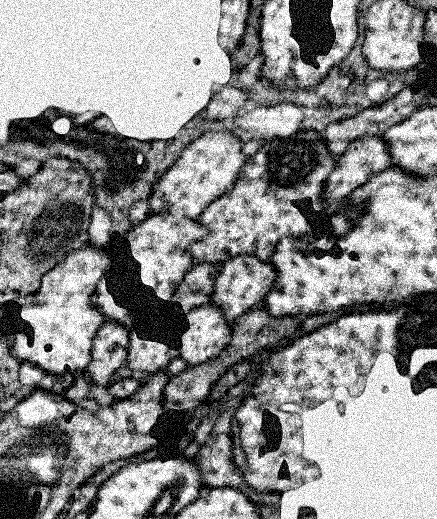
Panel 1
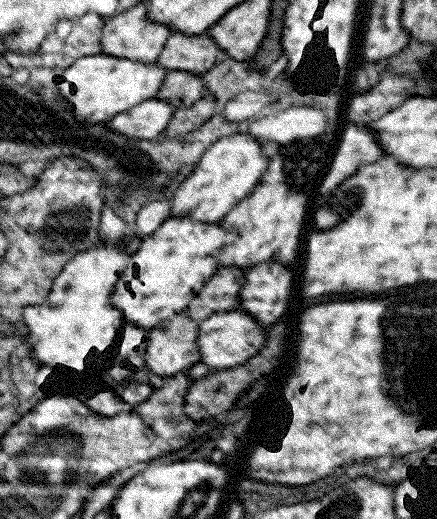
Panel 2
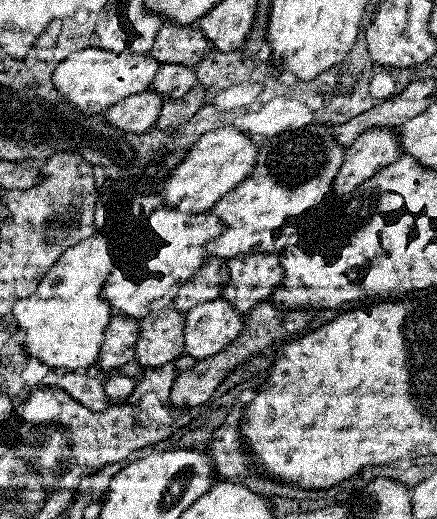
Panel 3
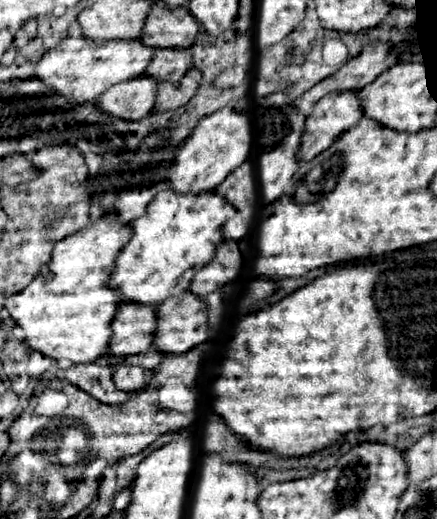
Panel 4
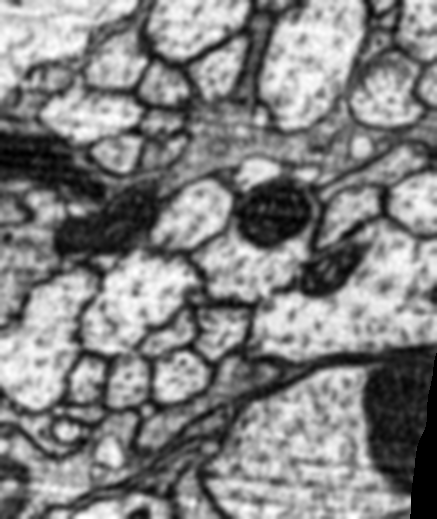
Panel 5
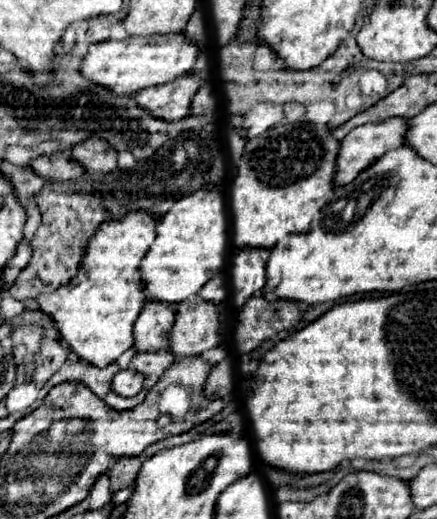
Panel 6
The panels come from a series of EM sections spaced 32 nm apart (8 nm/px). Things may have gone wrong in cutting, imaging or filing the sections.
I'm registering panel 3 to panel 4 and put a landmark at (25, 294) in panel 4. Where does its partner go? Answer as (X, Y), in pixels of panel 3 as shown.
(34, 298)

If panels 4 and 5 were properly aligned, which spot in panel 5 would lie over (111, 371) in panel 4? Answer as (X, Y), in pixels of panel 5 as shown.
(56, 423)

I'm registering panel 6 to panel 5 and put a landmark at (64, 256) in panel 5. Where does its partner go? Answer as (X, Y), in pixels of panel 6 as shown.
(116, 209)

